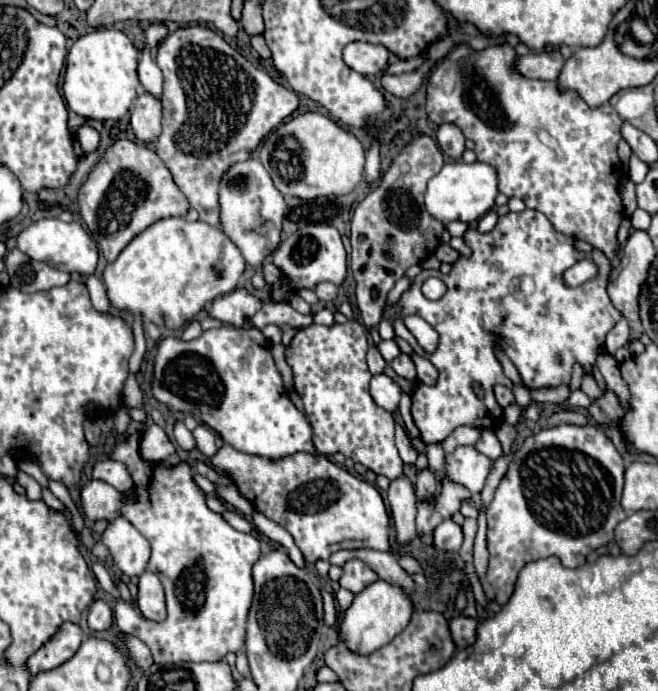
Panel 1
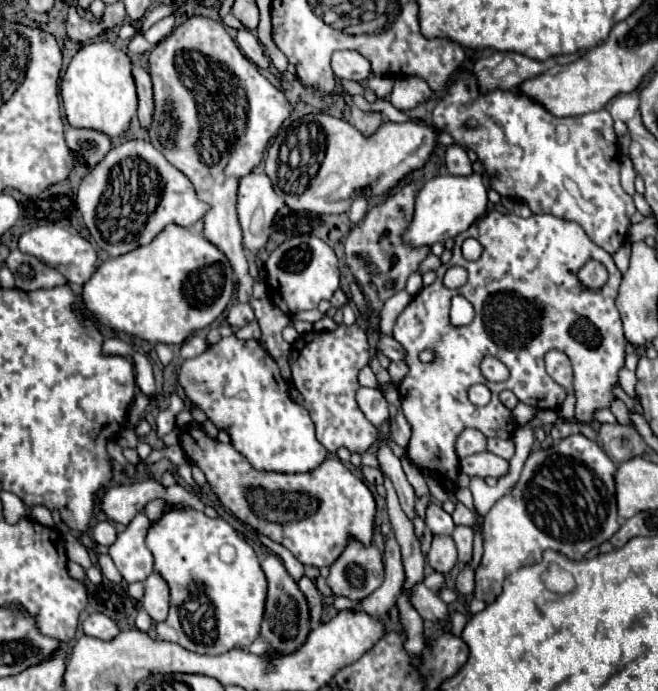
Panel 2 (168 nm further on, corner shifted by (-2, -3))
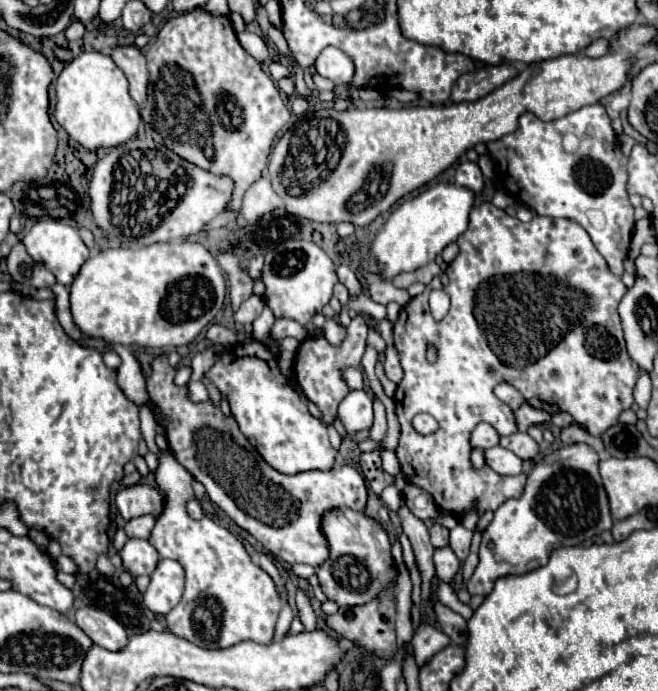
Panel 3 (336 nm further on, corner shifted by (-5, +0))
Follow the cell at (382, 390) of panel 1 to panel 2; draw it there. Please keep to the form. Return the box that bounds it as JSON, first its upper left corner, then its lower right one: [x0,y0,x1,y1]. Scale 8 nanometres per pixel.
[356,387,390,427]

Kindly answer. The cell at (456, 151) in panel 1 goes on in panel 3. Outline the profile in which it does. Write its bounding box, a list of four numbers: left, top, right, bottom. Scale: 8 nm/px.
[455,160,485,194]

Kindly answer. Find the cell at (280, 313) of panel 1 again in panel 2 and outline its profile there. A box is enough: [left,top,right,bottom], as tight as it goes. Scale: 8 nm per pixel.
[236,321,262,339]

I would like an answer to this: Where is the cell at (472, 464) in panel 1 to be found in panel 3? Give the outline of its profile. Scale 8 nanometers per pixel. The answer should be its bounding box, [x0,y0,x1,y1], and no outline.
[485,446,523,476]

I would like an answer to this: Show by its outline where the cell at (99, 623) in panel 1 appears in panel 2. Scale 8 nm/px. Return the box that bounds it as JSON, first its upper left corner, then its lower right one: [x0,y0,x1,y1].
[82,613,120,641]

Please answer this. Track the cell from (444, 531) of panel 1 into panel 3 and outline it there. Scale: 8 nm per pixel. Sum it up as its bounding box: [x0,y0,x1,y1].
[433,546,461,582]

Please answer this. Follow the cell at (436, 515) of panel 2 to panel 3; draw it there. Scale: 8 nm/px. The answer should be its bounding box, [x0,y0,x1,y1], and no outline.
[429,524,449,548]

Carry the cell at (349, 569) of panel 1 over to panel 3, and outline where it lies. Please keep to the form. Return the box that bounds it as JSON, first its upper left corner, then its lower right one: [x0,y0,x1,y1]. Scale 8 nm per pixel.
[317,508,397,608]

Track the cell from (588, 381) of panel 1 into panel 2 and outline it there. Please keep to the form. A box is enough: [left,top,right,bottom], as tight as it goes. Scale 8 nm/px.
[610,399,630,425]

